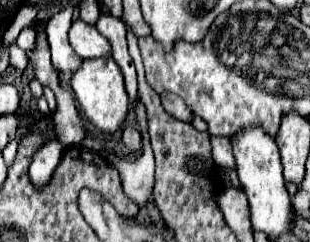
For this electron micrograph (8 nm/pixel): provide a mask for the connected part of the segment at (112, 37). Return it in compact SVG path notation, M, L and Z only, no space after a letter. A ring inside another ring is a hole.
M101 16L99 22L95 24L95 28L109 40L113 52L113 60L119 64L123 76L125 76L125 86L127 86L127 94L129 100L133 102L137 98L137 76L135 76L135 66L133 60L127 52L127 40L125 40L125 24L113 16Z

